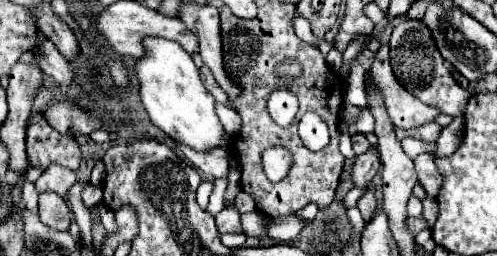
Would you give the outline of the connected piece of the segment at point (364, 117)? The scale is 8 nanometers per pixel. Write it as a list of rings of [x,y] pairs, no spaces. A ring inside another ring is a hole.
[[[362,111],[362,115],[352,125],[348,125],[348,131],[350,131],[350,135],[354,135],[354,133],[370,133],[370,131],[374,131],[374,127],[375,120],[372,113]]]

